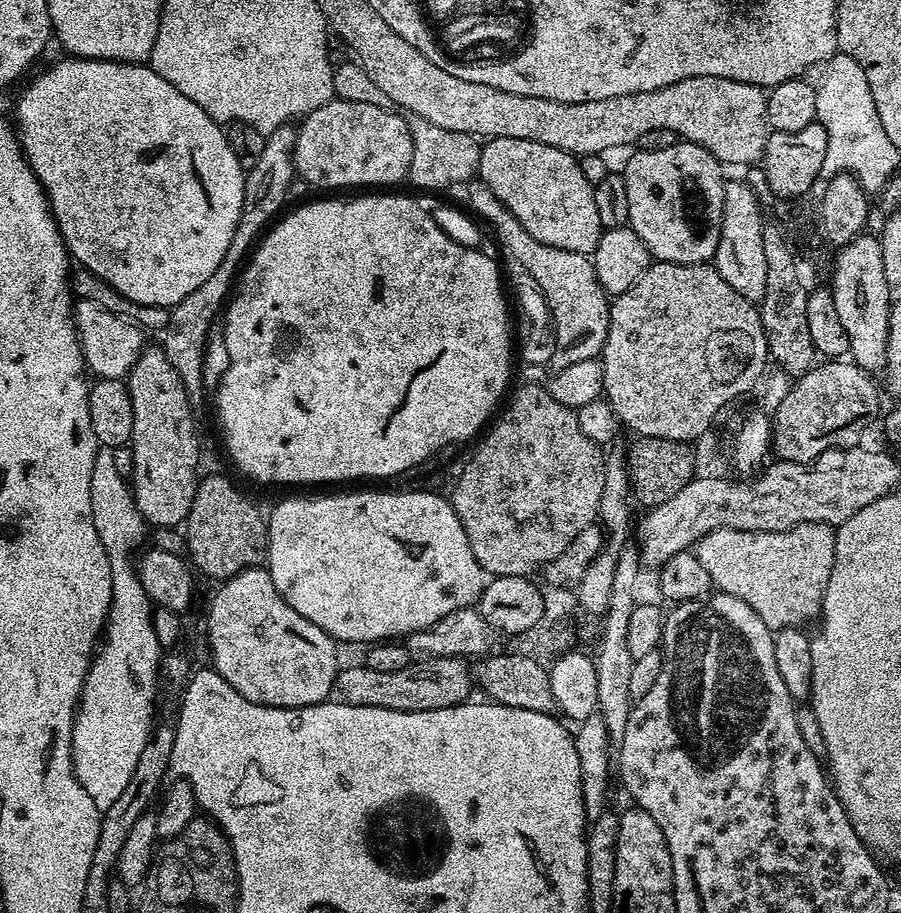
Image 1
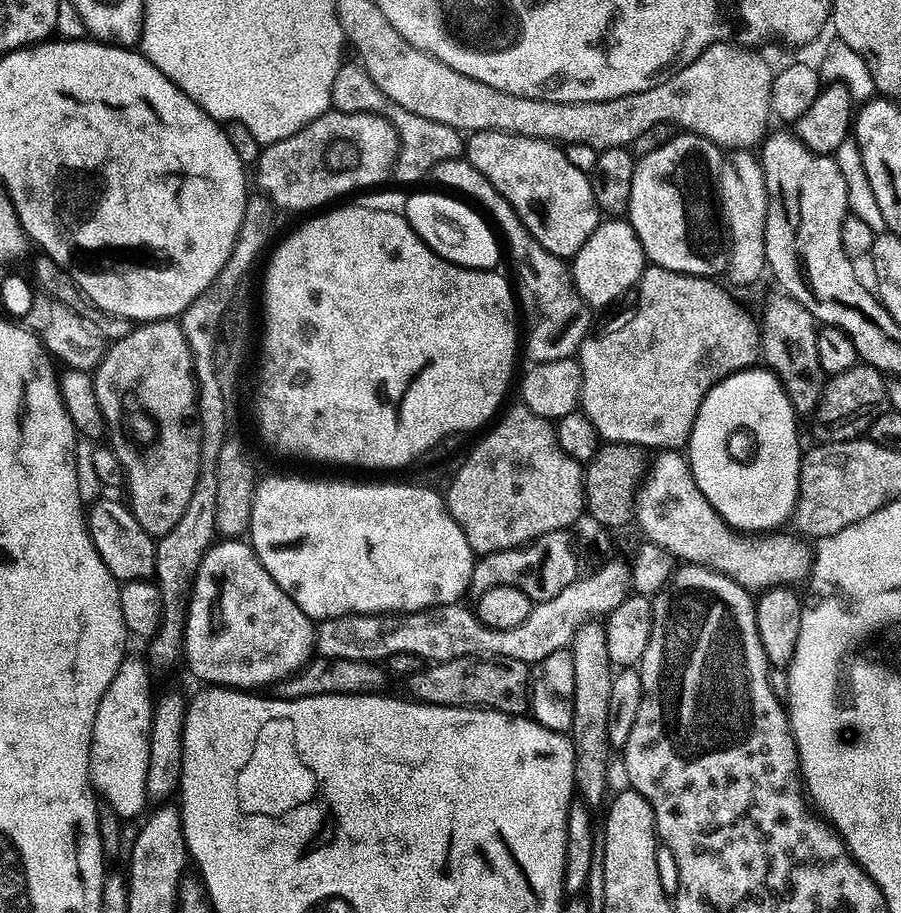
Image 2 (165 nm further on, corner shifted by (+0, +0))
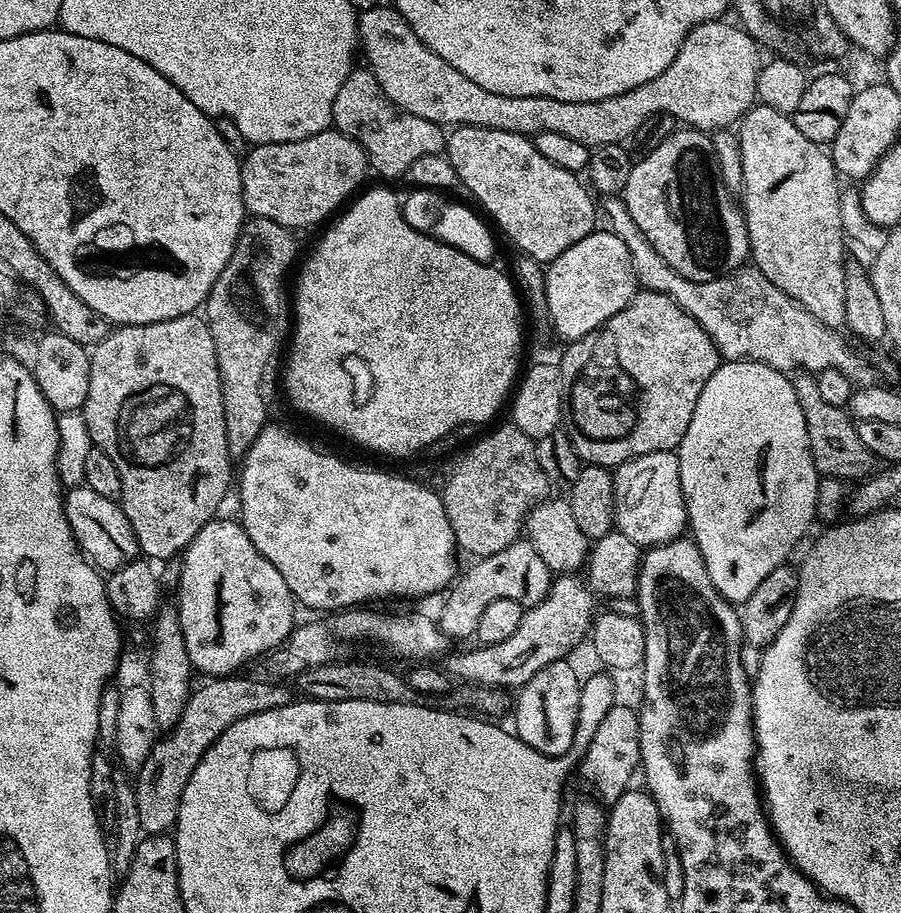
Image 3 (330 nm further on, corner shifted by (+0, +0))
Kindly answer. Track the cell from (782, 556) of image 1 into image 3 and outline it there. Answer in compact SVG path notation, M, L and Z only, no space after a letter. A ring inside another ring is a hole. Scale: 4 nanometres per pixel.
M675 451L642 454L615 469L615 531L647 550L681 539L688 528L688 511L680 485L680 457Z

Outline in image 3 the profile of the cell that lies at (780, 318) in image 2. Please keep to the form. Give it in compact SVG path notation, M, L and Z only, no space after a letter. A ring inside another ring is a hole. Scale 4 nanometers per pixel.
M797 375L792 380L792 385L798 394L798 406L802 406L802 418L806 418L812 465L821 477L835 478L841 482L859 482L871 476L878 461L870 454L870 450L866 450L866 446L862 446L862 441L856 433L856 424L850 419L847 411L823 401L815 375Z

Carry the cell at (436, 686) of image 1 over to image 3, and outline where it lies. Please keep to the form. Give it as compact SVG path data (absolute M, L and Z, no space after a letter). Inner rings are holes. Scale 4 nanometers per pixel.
M233 674L212 678L204 683L208 684L201 688L199 685L193 691L192 697L186 702L186 710L182 710L182 718L171 732L157 739L146 762L138 769L134 785L144 834L158 836L175 829L178 806L182 802L186 782L190 782L190 774L194 774L206 750L230 725L247 716L262 714L290 703L290 696L283 688L285 685L280 682L258 682L244 674Z

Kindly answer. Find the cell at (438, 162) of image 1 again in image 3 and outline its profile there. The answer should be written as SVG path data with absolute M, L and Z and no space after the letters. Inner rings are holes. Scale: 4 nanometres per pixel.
M354 70L346 78L346 82L342 82L338 98L334 98L332 124L335 131L343 136L349 136L360 145L364 157L368 160L369 169L388 180L396 180L403 172L405 175L418 158L441 155L446 148L445 129L439 124L426 118L418 118L391 104L384 97L384 91L378 86L371 71L363 71Z

